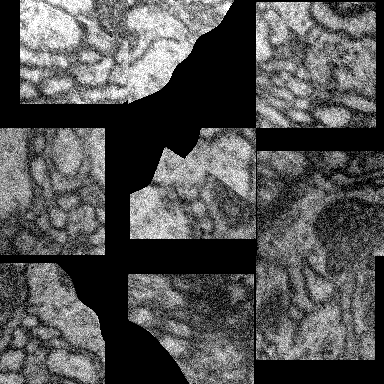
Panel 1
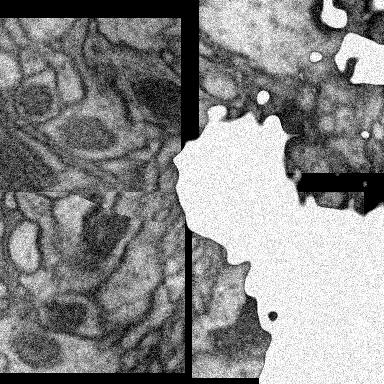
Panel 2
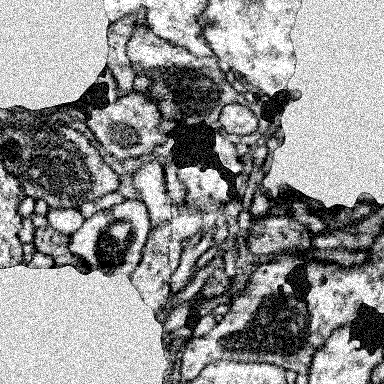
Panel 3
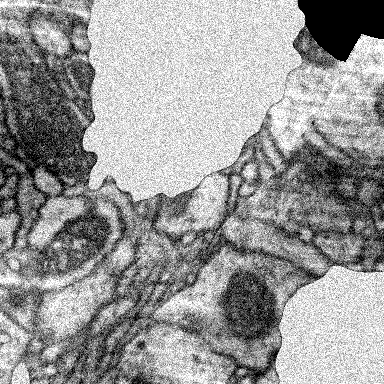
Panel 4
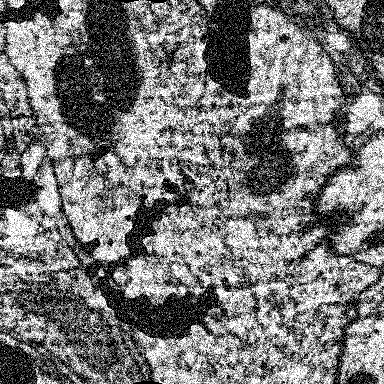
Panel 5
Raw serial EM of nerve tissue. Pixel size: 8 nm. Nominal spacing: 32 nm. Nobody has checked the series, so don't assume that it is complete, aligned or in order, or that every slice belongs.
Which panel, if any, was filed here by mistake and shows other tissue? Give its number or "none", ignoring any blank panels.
5

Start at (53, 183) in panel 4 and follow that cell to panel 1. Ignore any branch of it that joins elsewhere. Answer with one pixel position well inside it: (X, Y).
(11, 361)

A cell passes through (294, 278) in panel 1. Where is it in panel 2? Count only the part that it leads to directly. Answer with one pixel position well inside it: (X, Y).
(73, 43)

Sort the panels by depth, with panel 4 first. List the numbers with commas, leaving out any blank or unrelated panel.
4, 2, 3, 1

